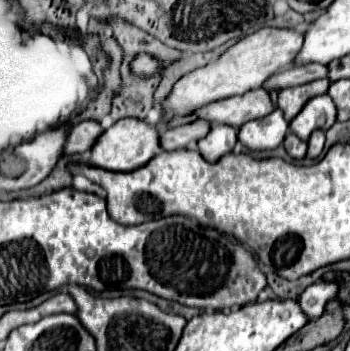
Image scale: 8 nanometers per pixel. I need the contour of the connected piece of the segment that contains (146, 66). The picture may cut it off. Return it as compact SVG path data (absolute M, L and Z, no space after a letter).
M138 54L136 60L132 62L132 70L138 74L138 76L150 76L158 70L158 60L148 56L148 54Z

